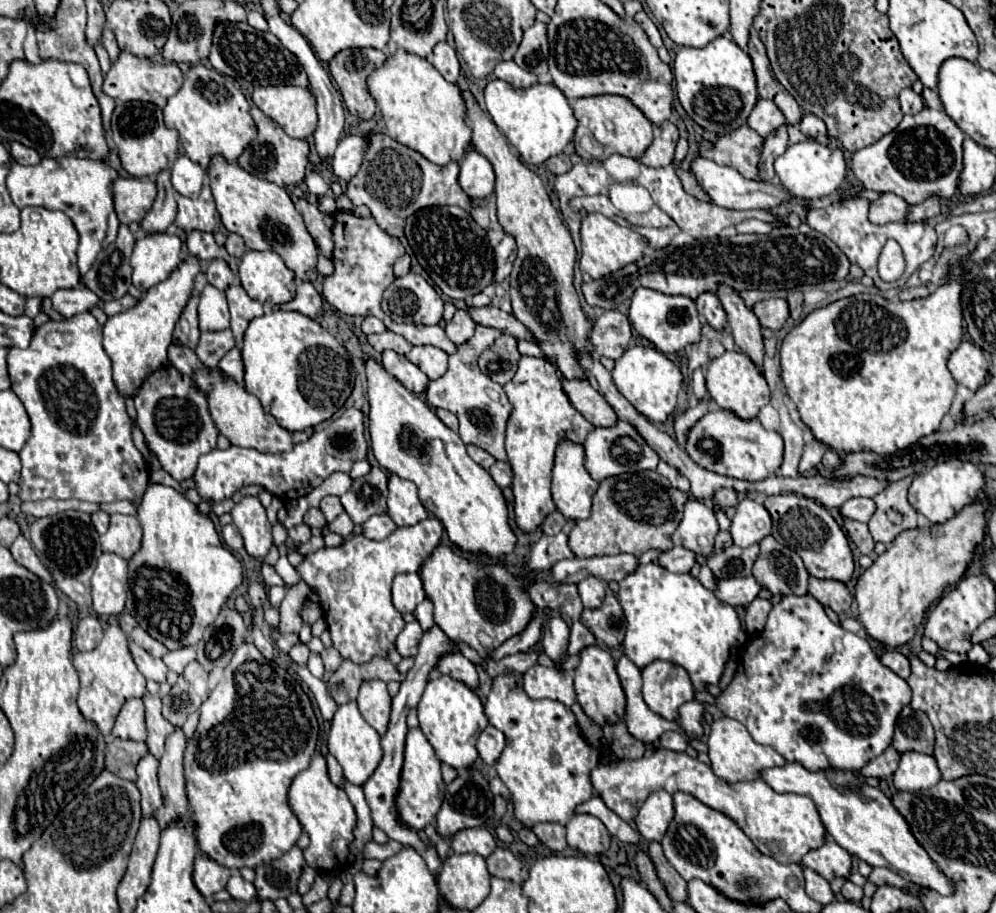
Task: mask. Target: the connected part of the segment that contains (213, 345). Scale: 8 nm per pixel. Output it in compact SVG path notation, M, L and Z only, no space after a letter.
M230 329L224 331L208 331L200 335L198 347L196 347L196 355L198 359L206 365L206 367L216 367L218 361L230 351L234 349L234 337Z

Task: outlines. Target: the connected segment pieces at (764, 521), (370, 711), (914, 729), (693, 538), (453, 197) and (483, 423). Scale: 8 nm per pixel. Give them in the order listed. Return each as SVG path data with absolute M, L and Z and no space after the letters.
M746 497L736 507L730 525L730 535L738 547L750 547L770 535L770 525L772 523L766 507Z
M380 679L364 681L358 693L358 709L362 717L378 731L382 737L390 721L390 695L386 683Z
M906 705L896 721L892 747L898 753L918 751L924 755L934 755L934 727L928 715L924 715L924 711L914 711Z
M688 501L684 509L684 519L672 535L674 545L686 547L700 557L708 557L714 551L714 537L718 533L718 523L714 513L700 501Z
M370 133L366 135L366 139L368 139L368 151L364 153L364 163L360 171L348 181L344 195L356 207L366 205L372 211L372 217L376 219L378 227L382 231L388 231L388 235L402 237L408 215L424 207L458 205L468 213L474 209L472 199L468 199L468 195L458 183L460 171L456 163L438 167L420 153L412 151L410 147L394 141L386 133Z
M476 325L474 337L468 339L466 343L462 343L458 347L458 351L454 355L450 355L446 375L428 383L426 397L428 397L430 405L448 409L458 417L458 421L460 421L458 435L466 445L482 447L484 451L494 455L494 459L508 461L508 455L506 455L506 449L504 449L504 429L506 429L506 419L512 411L512 405L510 405L502 385L494 383L492 379L488 379L488 375L484 375L478 369L480 353L484 349L488 349L492 345L492 341L500 335L502 335L500 329Z

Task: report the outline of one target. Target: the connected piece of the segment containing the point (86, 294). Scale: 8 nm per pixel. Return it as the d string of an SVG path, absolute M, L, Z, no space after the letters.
M88 287L56 291L52 295L52 307L64 317L72 317L84 311L90 311L92 307L96 307L96 303L98 303L98 297L92 291L88 291Z

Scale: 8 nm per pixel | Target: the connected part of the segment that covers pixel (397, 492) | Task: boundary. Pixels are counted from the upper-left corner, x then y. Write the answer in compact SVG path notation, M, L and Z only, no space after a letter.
M392 475L388 479L388 515L398 527L410 527L428 517L424 505L418 499L418 489L412 481Z

